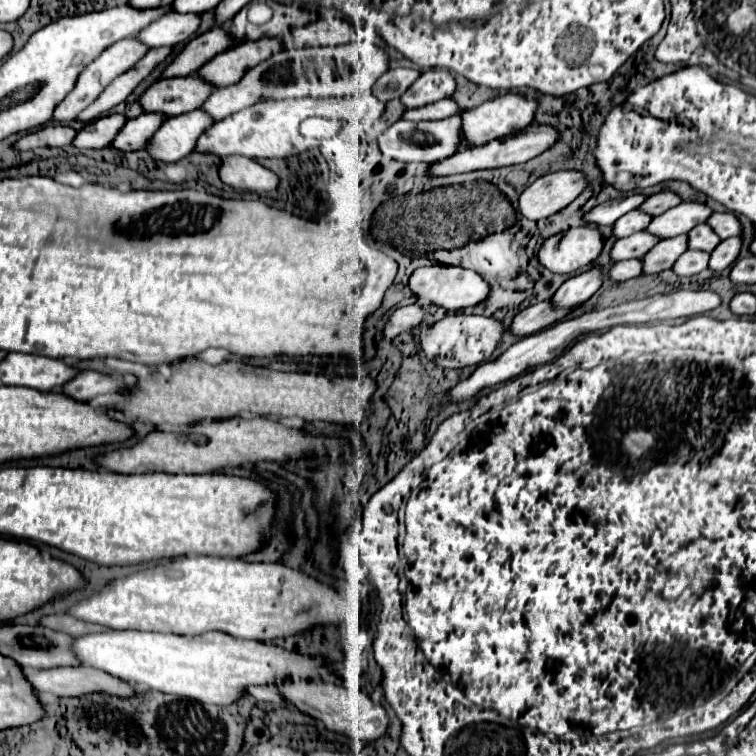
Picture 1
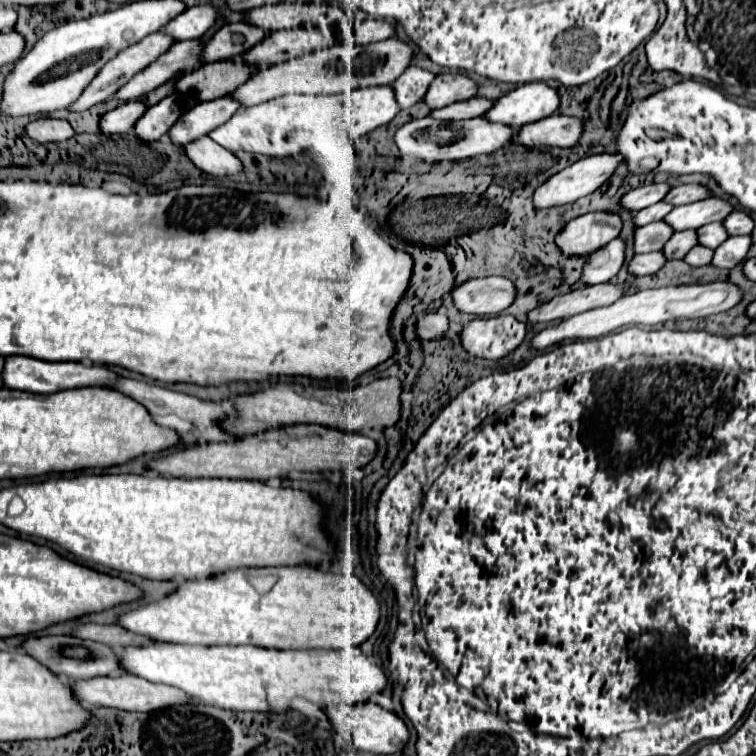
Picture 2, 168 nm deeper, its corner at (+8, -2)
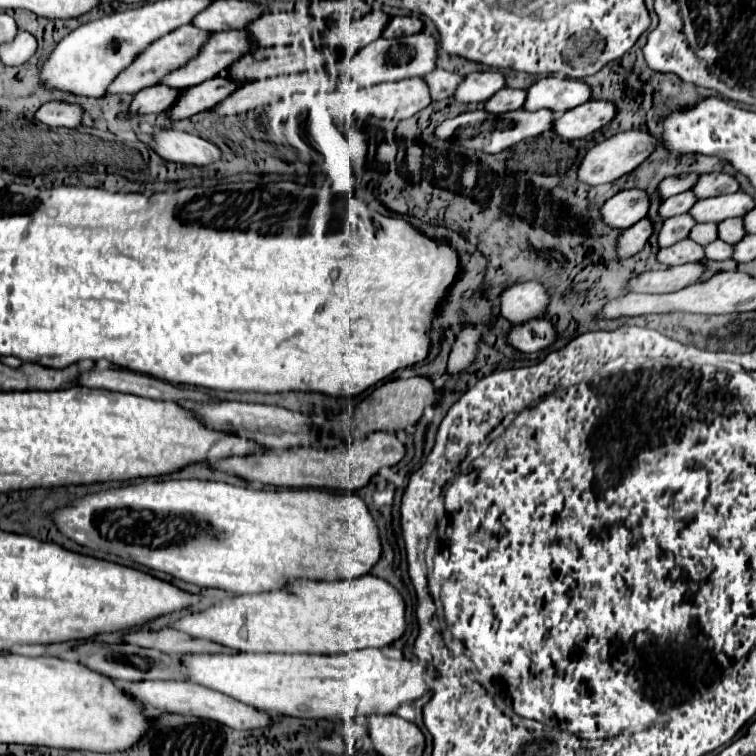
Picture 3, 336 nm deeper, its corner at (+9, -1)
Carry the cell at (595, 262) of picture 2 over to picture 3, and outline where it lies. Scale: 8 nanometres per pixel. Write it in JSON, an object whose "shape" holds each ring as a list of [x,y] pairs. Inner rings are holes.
{"shape":[[[641,218],[637,224],[633,224],[621,234],[617,242],[617,256],[629,258],[637,254],[645,246],[645,242],[651,238],[651,234],[653,234],[653,222],[649,218]]]}

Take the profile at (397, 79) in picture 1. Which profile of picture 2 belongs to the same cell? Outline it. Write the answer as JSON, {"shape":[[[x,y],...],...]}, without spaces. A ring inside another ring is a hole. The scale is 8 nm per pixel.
{"shape":[[[408,67],[396,81],[390,83],[396,103],[400,105],[400,109],[408,109],[414,103],[420,101],[420,97],[426,93],[428,85],[432,83],[434,73],[418,69],[418,67]]]}

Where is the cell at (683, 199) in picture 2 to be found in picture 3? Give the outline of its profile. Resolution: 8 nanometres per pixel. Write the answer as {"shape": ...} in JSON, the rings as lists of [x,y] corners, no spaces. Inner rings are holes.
{"shape":[[[709,172],[703,174],[699,178],[699,182],[695,184],[695,194],[699,198],[711,198],[711,196],[721,196],[721,194],[731,194],[731,192],[739,192],[739,182],[737,178],[733,178],[727,172]]]}

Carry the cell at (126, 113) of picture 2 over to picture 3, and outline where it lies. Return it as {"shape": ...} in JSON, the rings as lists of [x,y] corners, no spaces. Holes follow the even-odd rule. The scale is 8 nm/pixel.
{"shape":[[[165,84],[151,86],[151,88],[133,96],[131,112],[139,112],[139,114],[165,112],[167,108],[171,108],[171,104],[177,102],[179,96],[181,96],[179,88],[171,88],[171,86],[165,86]]]}

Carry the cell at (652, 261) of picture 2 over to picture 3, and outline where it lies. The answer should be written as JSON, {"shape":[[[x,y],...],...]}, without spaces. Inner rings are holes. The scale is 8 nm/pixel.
{"shape":[[[687,238],[687,240],[681,240],[679,244],[673,244],[671,248],[661,248],[657,258],[667,266],[699,262],[705,258],[705,248],[701,244],[697,244],[695,240]]]}

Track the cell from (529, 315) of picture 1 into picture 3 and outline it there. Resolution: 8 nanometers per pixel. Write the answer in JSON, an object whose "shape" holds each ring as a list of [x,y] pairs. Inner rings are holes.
{"shape":[[[693,262],[683,266],[673,266],[659,272],[645,272],[637,278],[631,278],[631,292],[675,292],[689,284],[697,284],[705,272],[705,264]]]}

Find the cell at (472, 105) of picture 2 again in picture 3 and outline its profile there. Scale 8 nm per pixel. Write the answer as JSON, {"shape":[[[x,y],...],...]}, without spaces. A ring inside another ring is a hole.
{"shape":[[[503,88],[485,102],[485,108],[487,108],[487,112],[495,112],[495,114],[507,112],[507,110],[517,110],[517,108],[523,108],[525,98],[527,98],[527,90]]]}

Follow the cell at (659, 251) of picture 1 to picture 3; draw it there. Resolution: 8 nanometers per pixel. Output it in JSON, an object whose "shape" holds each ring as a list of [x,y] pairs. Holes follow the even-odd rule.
{"shape":[[[707,222],[707,224],[697,224],[693,230],[691,230],[691,236],[693,240],[699,240],[699,244],[707,246],[709,242],[713,242],[717,238],[717,224],[713,222]]]}

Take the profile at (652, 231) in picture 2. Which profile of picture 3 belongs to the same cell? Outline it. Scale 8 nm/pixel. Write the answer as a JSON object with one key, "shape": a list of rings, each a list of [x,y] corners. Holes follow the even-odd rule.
{"shape":[[[681,214],[681,216],[667,218],[663,222],[661,230],[659,230],[659,246],[665,248],[665,246],[677,244],[679,240],[685,240],[695,224],[697,224],[695,218],[689,216],[689,214]]]}

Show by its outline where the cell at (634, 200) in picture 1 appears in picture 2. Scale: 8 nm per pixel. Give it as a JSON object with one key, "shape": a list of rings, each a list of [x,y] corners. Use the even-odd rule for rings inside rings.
{"shape":[[[652,183],[652,185],[632,189],[620,197],[618,205],[628,211],[640,211],[644,207],[650,207],[650,205],[662,201],[664,193],[668,193],[668,187],[670,187],[668,183]]]}

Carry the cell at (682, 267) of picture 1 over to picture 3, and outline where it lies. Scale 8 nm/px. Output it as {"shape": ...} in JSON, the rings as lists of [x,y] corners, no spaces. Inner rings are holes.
{"shape":[[[715,240],[705,246],[707,260],[729,260],[733,256],[733,244],[725,244],[723,240]]]}

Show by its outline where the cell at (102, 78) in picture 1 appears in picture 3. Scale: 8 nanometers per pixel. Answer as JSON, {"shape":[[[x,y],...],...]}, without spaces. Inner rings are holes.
{"shape":[[[187,24],[187,26],[181,26],[181,28],[173,30],[171,34],[155,40],[155,44],[151,44],[143,54],[139,54],[139,58],[135,58],[135,62],[127,70],[123,70],[115,78],[115,82],[111,82],[107,92],[111,92],[111,94],[121,94],[121,92],[137,94],[143,88],[159,84],[167,74],[171,74],[171,72],[183,68],[187,62],[191,62],[201,52],[201,48],[207,44],[207,40],[211,36],[213,36],[213,32],[201,30],[201,28],[193,26],[193,24]]]}

